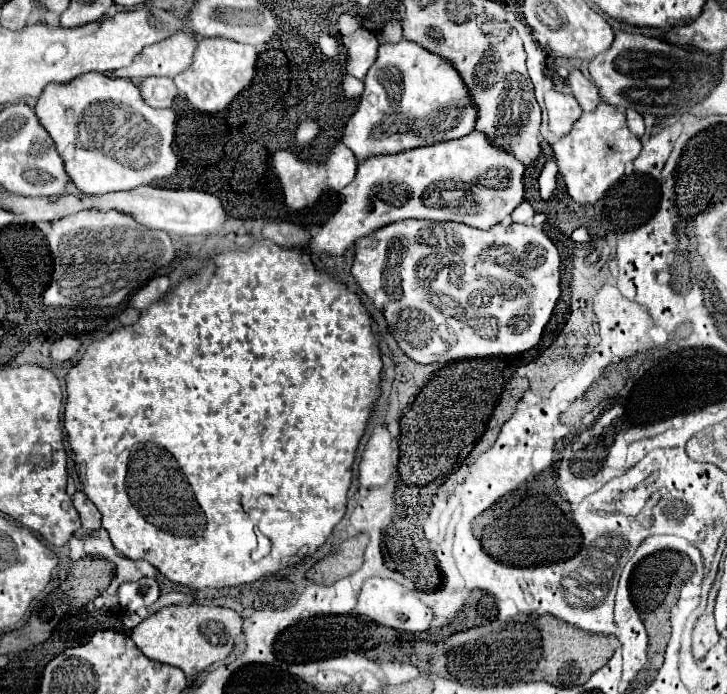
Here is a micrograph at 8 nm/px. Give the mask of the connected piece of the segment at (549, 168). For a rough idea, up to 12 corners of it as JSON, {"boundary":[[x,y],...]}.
{"boundary":[[546,161],[540,173],[540,199],[548,201],[556,189],[558,165]]}

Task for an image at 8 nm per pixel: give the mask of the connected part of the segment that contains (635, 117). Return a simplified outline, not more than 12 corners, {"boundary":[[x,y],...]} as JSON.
{"boundary":[[626,113],[628,129],[644,135],[644,119],[640,113]]}

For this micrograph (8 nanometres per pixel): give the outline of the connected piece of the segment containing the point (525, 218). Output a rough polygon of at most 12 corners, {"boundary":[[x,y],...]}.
{"boundary":[[522,201],[514,211],[512,220],[530,223],[536,212],[532,203]]}

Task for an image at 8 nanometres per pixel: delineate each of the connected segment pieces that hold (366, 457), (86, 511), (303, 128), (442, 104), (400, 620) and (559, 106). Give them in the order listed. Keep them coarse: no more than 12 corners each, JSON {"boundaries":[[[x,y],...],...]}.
{"boundaries":[[[376,425],[358,465],[362,487],[380,487],[394,473],[386,427]],[[82,491],[72,497],[82,527],[100,529],[100,511]],[[304,121],[297,127],[295,141],[308,145],[318,137],[318,123]],[[380,47],[342,141],[368,157],[460,139],[476,111],[446,59]],[[370,577],[356,611],[384,627],[422,633],[434,619],[412,591]],[[548,91],[550,131],[568,133],[582,109],[572,93]]]}

